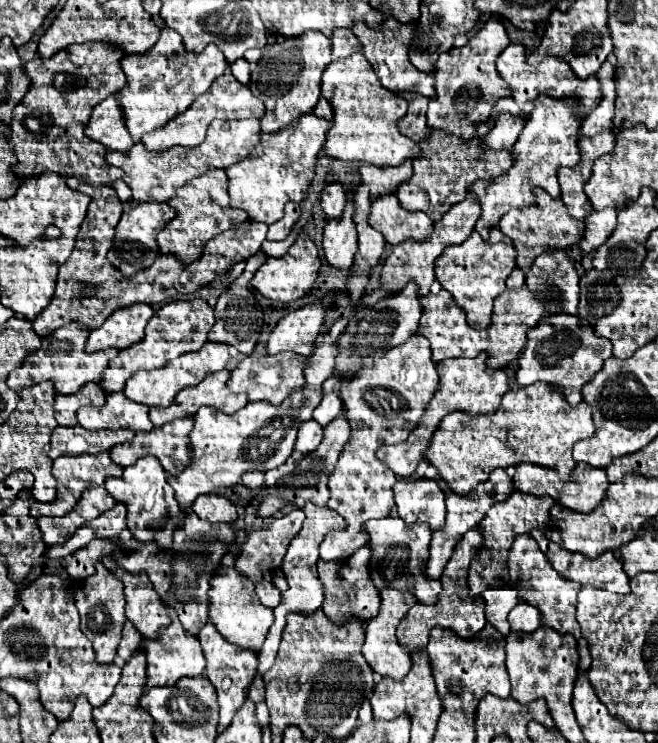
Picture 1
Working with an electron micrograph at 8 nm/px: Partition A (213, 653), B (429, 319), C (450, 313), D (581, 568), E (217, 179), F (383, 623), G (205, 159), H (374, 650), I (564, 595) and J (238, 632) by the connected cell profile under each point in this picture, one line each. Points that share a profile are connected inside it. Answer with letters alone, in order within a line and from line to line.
A
B C
D
E
F H
G
I
J

